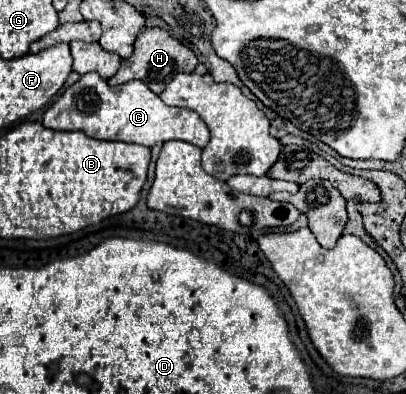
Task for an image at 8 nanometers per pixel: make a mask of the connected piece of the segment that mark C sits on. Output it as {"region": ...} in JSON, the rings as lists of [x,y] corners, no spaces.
{"region":[[[98,73],[82,75],[72,87],[68,87],[56,103],[52,103],[42,119],[44,127],[56,131],[84,131],[88,137],[104,141],[128,141],[152,147],[170,139],[188,141],[196,147],[206,147],[210,131],[202,117],[192,109],[168,107],[146,83],[128,81],[118,87],[110,87]]]}

